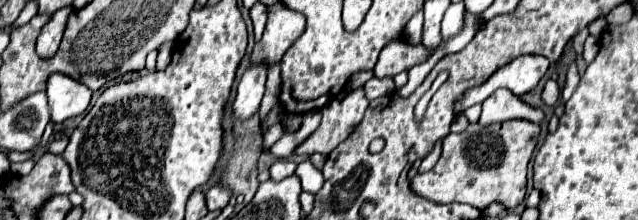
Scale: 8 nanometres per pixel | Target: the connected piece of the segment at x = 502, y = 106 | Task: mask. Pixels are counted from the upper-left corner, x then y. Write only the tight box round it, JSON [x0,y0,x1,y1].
[478,89,544,127]

